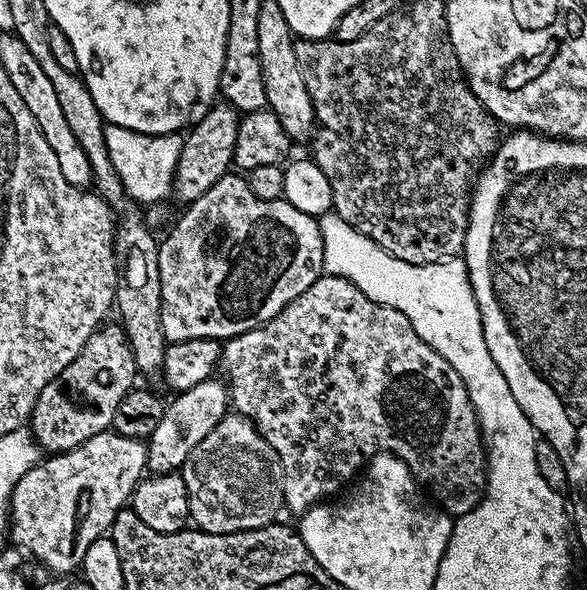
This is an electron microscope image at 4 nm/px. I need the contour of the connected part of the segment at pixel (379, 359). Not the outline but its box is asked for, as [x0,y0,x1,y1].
[219,274,488,518]

